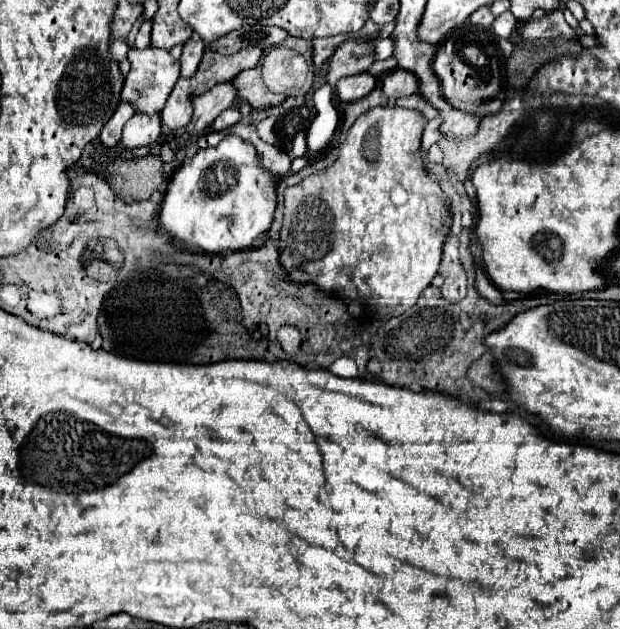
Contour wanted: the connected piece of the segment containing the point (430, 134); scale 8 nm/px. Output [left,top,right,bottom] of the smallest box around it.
[422,116,442,152]

